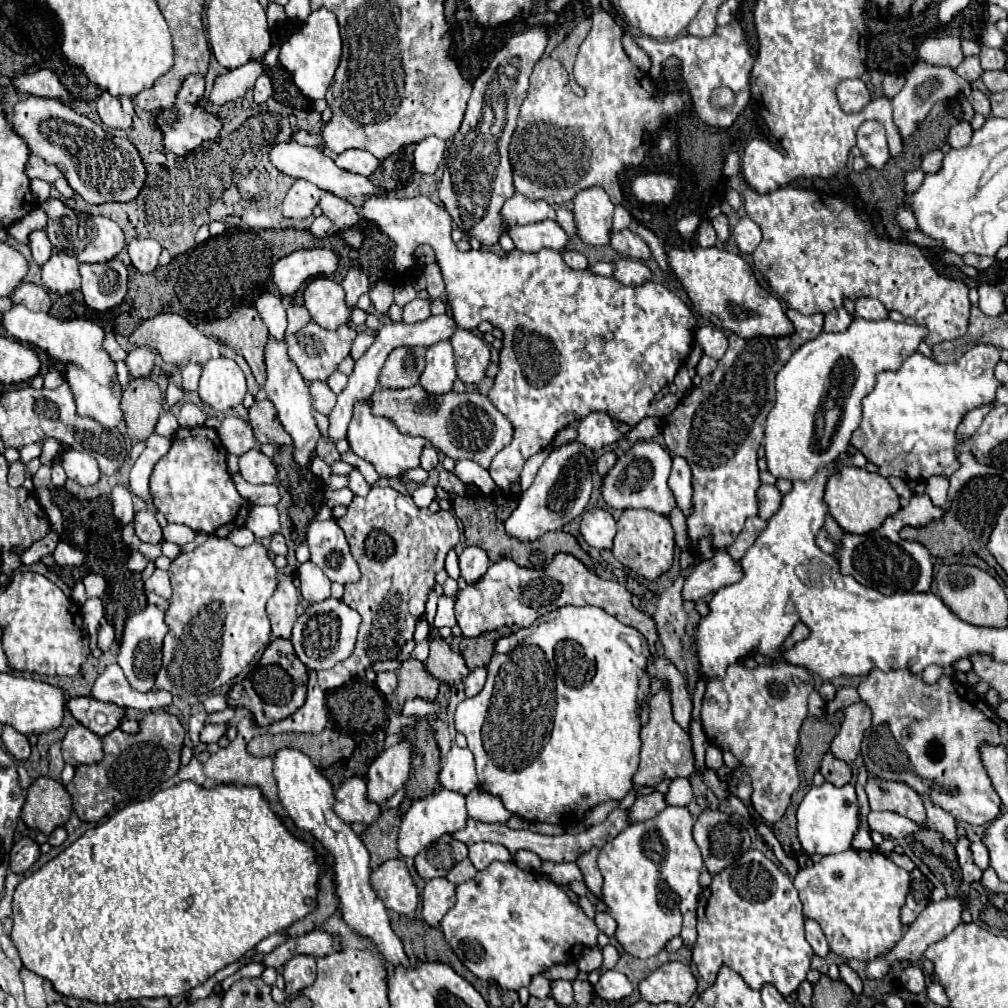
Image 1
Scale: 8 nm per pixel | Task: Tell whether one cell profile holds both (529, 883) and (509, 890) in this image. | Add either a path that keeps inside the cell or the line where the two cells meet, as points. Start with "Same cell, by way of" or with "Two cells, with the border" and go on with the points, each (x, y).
Same cell, by way of (519, 885)

